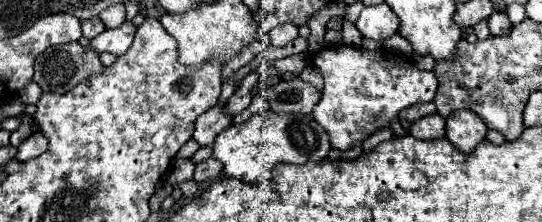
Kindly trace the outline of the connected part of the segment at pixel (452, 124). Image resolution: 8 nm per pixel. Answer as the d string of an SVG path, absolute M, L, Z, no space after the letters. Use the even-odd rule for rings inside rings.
M454 111L446 117L446 139L460 151L470 153L480 141L484 141L488 127L474 111Z

